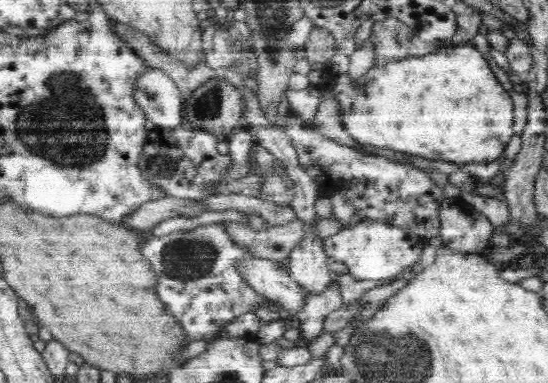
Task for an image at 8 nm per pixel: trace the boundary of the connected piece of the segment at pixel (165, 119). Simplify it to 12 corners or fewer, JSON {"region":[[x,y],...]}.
{"region":[[163,71],[140,78],[136,99],[157,128],[183,124],[184,99]]}

